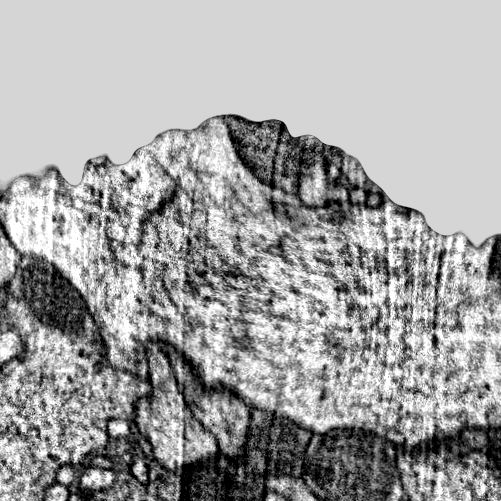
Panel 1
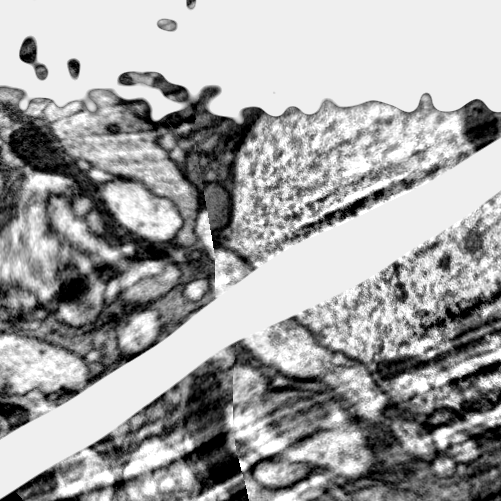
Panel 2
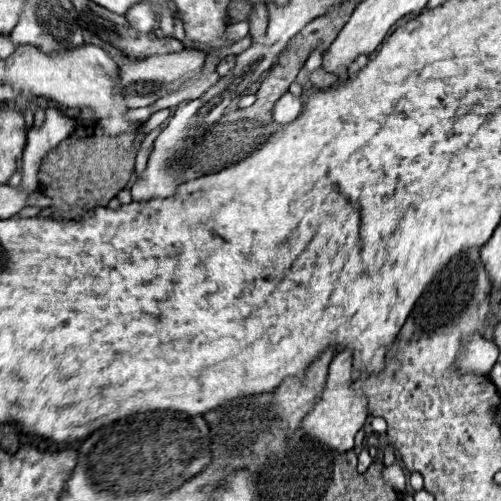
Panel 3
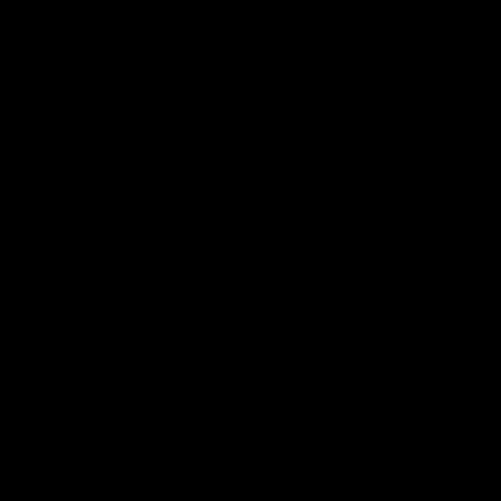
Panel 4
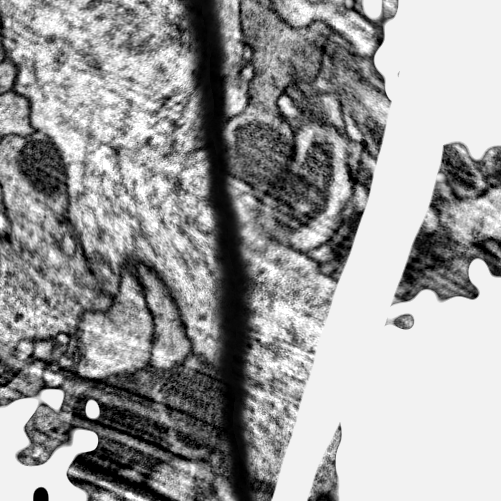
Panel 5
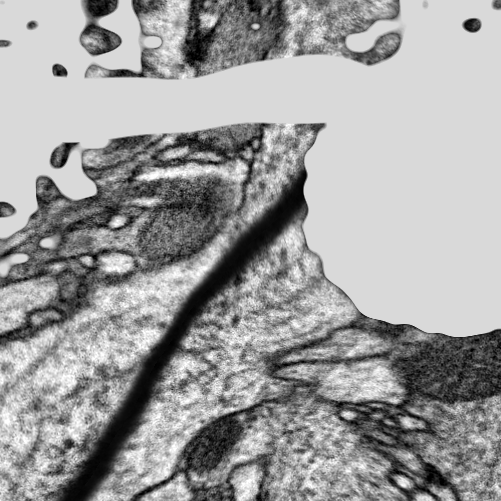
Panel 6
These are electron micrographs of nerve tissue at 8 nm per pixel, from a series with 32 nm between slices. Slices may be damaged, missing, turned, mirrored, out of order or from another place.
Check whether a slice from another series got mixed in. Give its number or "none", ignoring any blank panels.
2

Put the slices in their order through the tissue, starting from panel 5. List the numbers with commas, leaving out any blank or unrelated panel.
5, 6, 3, 1

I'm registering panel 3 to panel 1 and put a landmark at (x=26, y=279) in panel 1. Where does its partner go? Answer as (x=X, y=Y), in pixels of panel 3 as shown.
(x=472, y=281)

